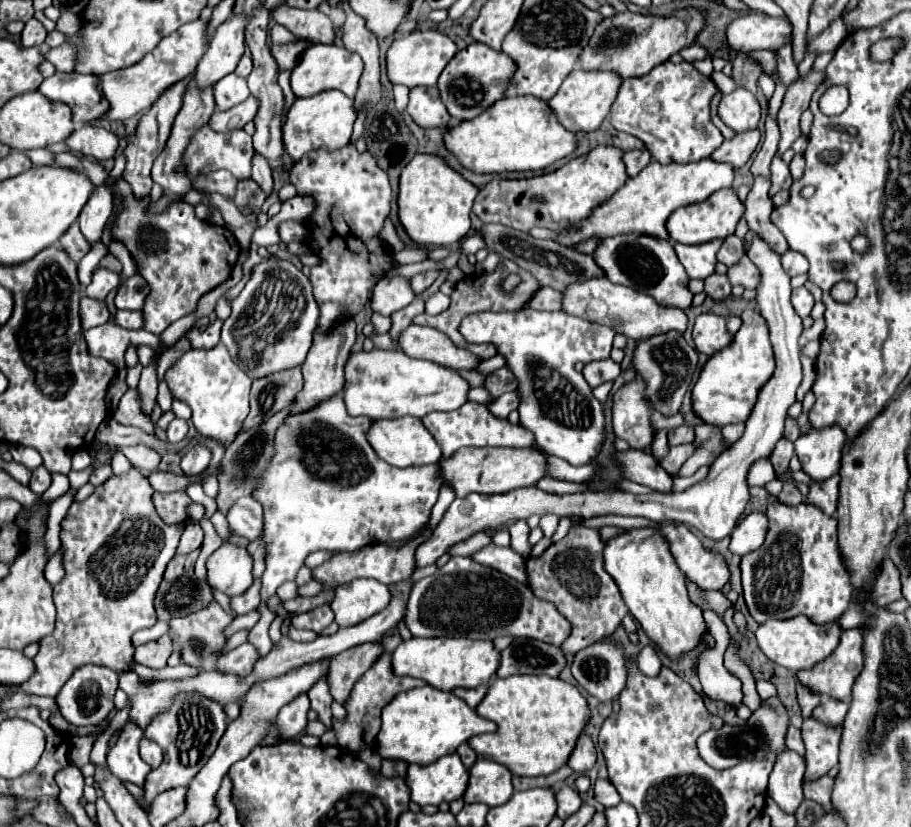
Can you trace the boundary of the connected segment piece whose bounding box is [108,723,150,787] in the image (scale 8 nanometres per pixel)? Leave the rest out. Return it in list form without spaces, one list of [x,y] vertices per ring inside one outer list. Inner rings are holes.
[[[132,723],[124,727],[124,733],[108,751],[108,767],[120,781],[130,781],[142,787],[146,775],[150,773],[150,765],[146,765],[138,755],[138,741],[142,737],[142,729],[136,729]]]

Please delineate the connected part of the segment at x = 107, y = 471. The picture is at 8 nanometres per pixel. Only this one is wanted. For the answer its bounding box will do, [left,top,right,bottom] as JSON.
[89,462,113,487]

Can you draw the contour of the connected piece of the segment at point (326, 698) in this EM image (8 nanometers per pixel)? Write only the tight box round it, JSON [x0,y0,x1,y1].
[308,675,332,727]

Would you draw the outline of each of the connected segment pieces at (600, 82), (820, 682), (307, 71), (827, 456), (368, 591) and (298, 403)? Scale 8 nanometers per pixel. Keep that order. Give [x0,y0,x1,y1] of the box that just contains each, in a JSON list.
[[548,69,622,133],[796,629,862,701],[290,45,364,97],[794,427,846,481],[332,579,390,627],[290,319,356,415]]

